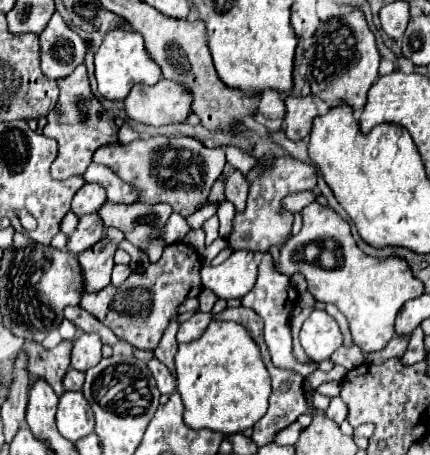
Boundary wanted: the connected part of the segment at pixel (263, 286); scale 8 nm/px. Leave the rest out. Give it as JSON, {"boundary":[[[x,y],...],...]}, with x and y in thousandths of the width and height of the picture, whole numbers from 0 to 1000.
{"boundary":[[[609,576],[605,589],[600,589],[600,607],[595,624],[567,655],[560,657],[560,670],[572,677],[586,677],[609,703],[614,703],[614,743],[619,743],[619,756],[628,765],[628,778],[633,778],[633,796],[647,804],[647,809],[674,809],[674,813],[688,813],[693,822],[702,822],[707,831],[721,826],[730,813],[740,813],[740,800],[735,796],[721,796],[721,800],[702,800],[684,787],[679,778],[679,734],[674,734],[674,686],[679,677],[688,673],[693,664],[693,646],[684,637],[684,629],[674,624],[674,611],[660,607],[660,602],[647,602],[637,593],[633,580],[623,576]]]}

